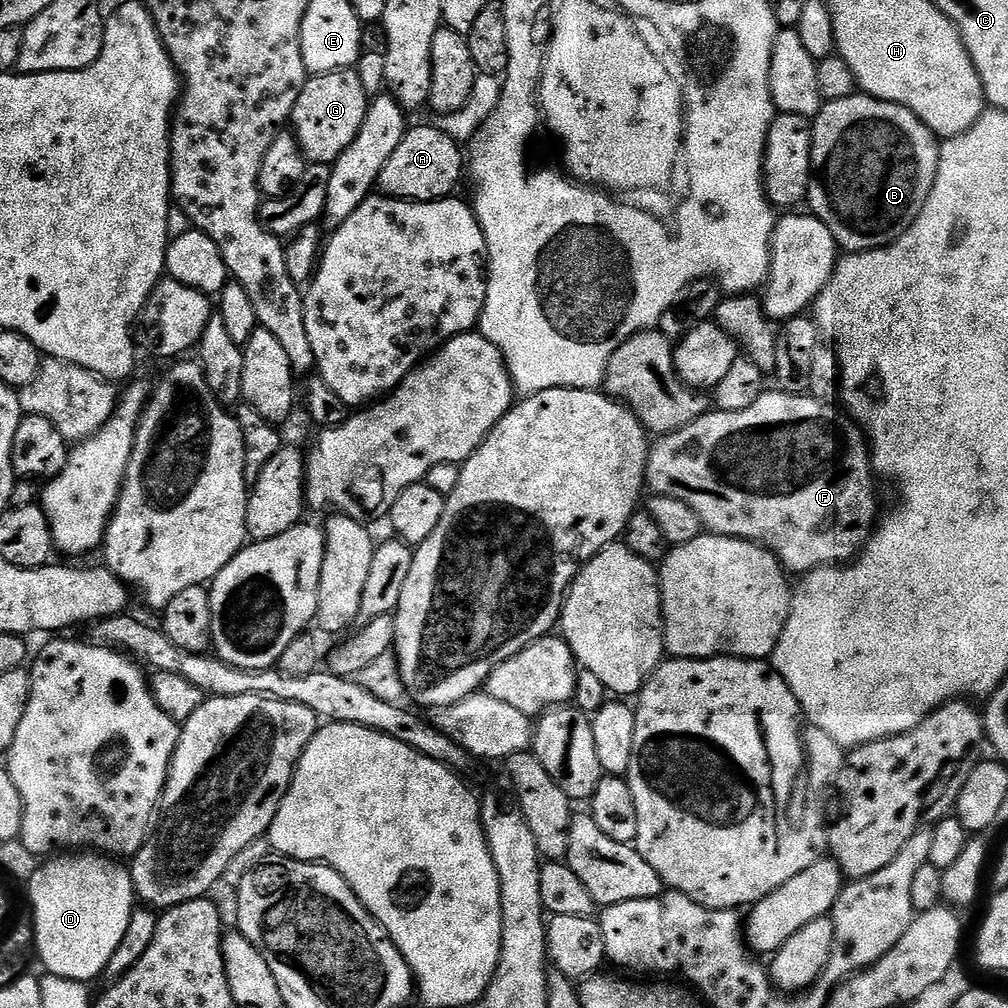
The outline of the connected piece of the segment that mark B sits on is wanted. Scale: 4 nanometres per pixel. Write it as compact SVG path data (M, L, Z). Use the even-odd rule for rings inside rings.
M857 94L850 98L842 98L838 102L825 103L821 107L820 113L812 120L812 181L808 184L806 197L806 204L812 207L809 208L811 215L817 216L830 230L830 234L834 234L837 245L841 249L849 248L849 253L859 254L882 250L893 240L898 239L912 225L914 218L922 210L922 206L934 186L934 178L938 174L940 146L941 141L934 133L909 108L903 108L900 104L877 100L876 97L867 94Z

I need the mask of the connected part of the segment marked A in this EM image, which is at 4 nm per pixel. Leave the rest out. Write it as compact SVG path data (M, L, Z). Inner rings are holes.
M424 124L405 131L398 150L394 150L386 166L382 166L378 188L393 200L413 200L415 204L447 200L455 193L452 191L459 186L460 175L463 177L465 172L466 156L461 145L440 127Z

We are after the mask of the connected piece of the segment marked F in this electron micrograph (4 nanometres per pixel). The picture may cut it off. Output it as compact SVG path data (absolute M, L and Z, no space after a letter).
M779 390L765 391L764 395L758 398L758 402L754 402L754 406L750 406L747 410L737 412L712 410L707 416L698 418L690 426L659 437L651 445L648 453L646 473L647 487L652 488L651 491L655 495L678 498L678 502L686 502L686 506L690 506L690 510L698 514L698 518L709 533L717 536L733 536L735 540L750 540L753 544L773 552L789 573L800 572L799 574L807 574L815 568L825 566L840 566L859 556L881 515L880 500L876 497L876 483L878 480L872 471L870 445L864 439L864 433L839 407L818 402L807 394L789 394Z

